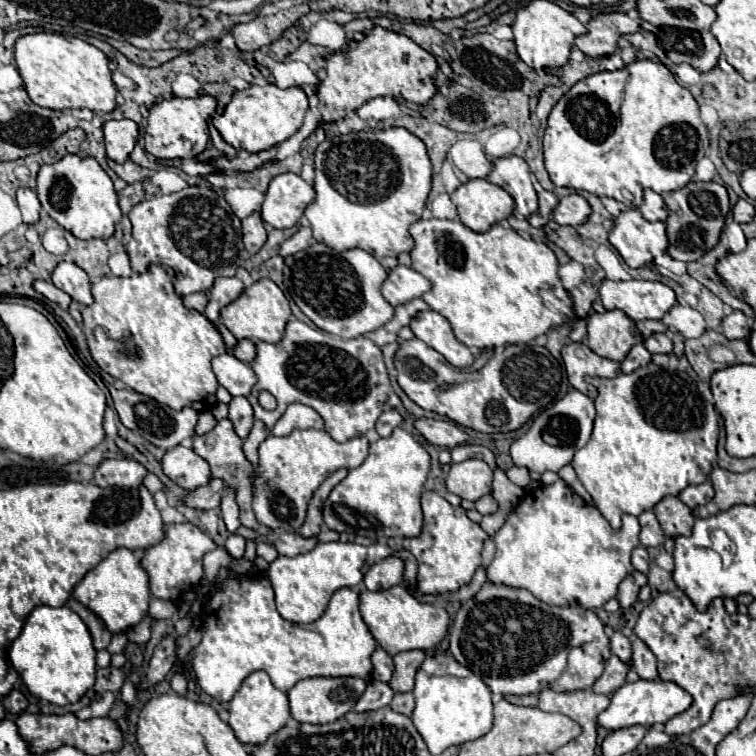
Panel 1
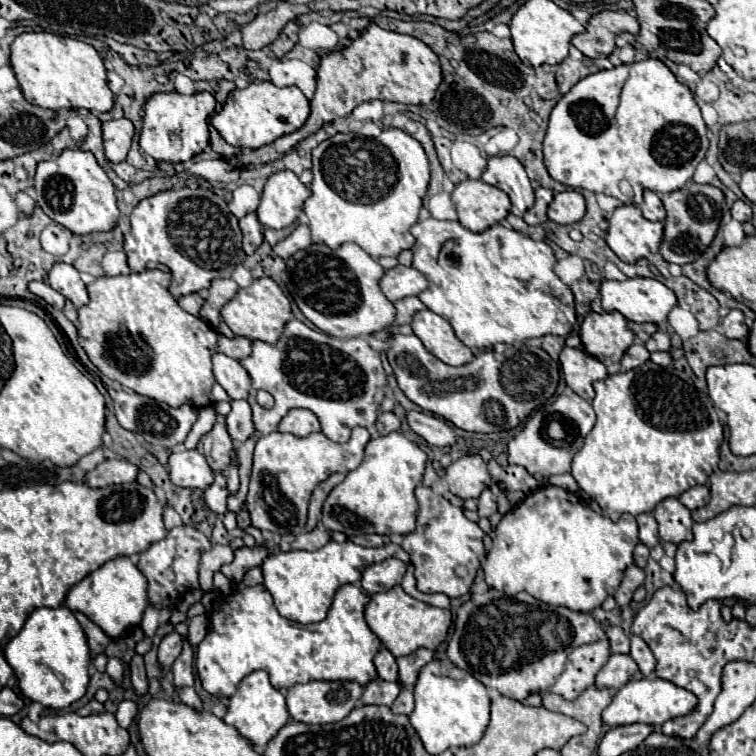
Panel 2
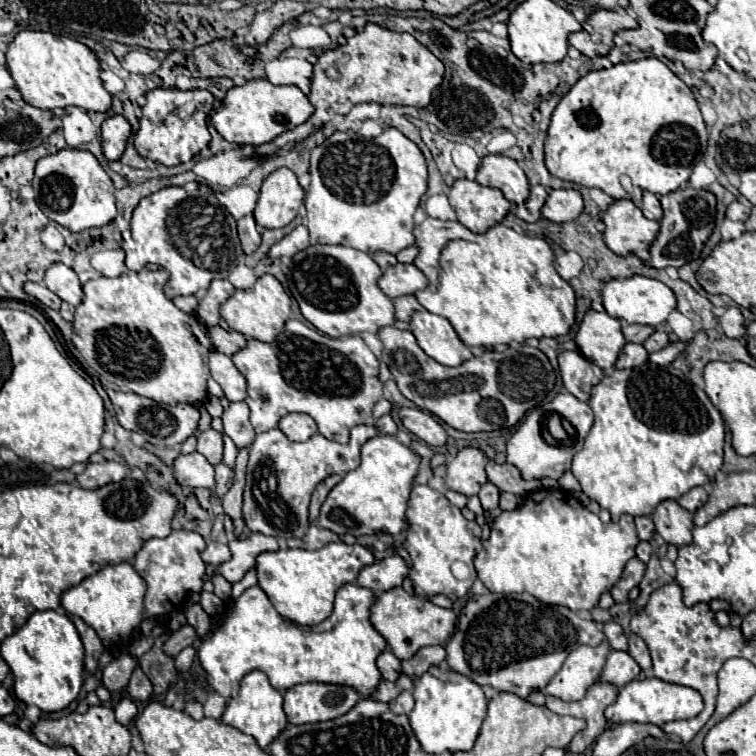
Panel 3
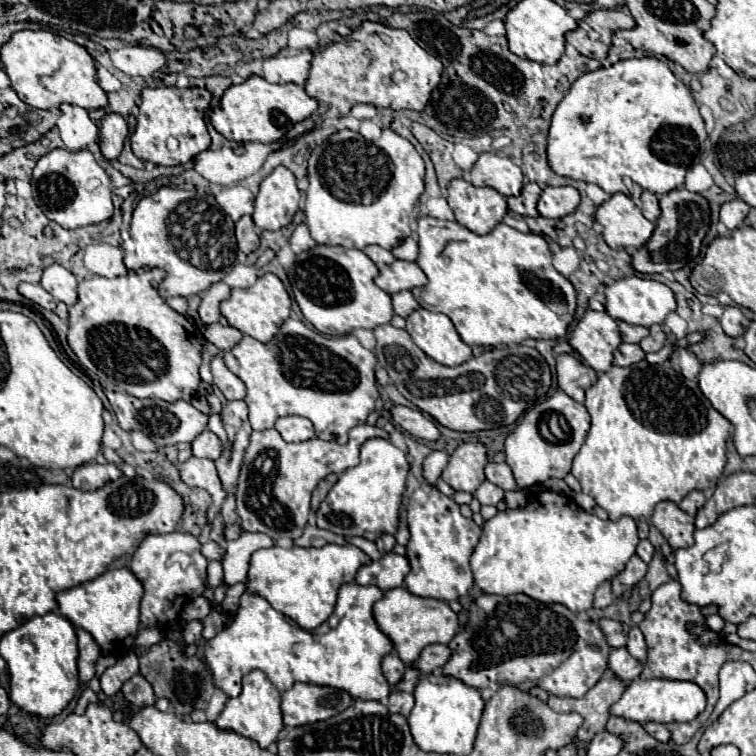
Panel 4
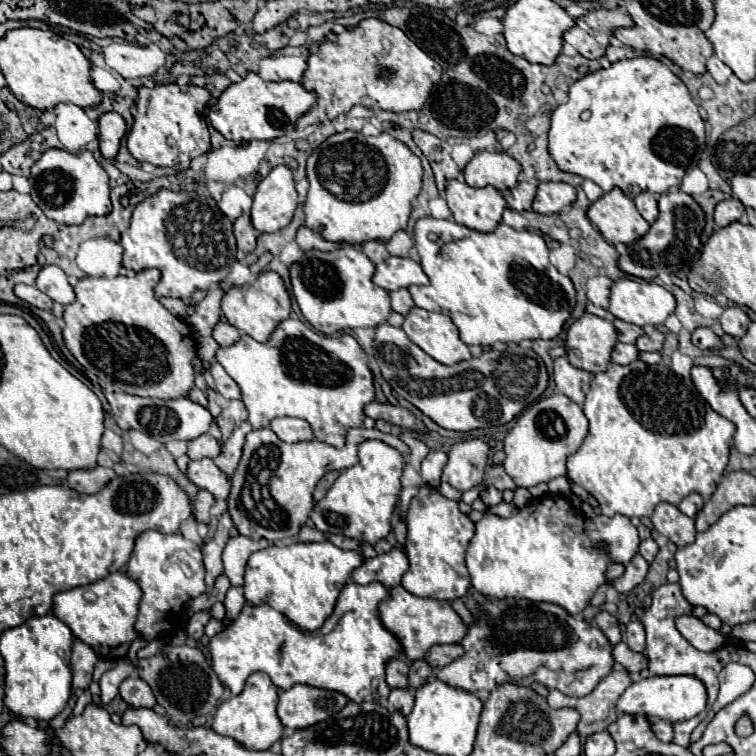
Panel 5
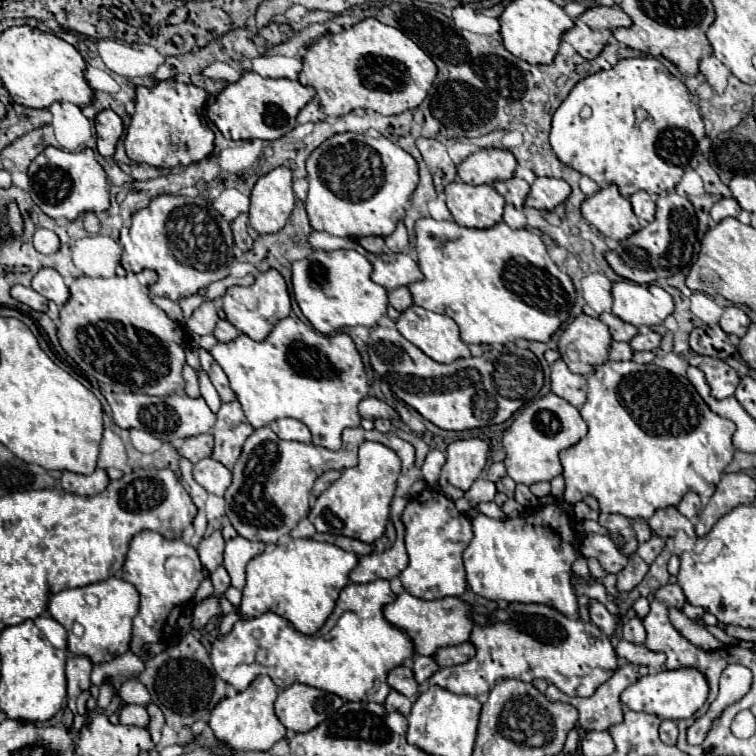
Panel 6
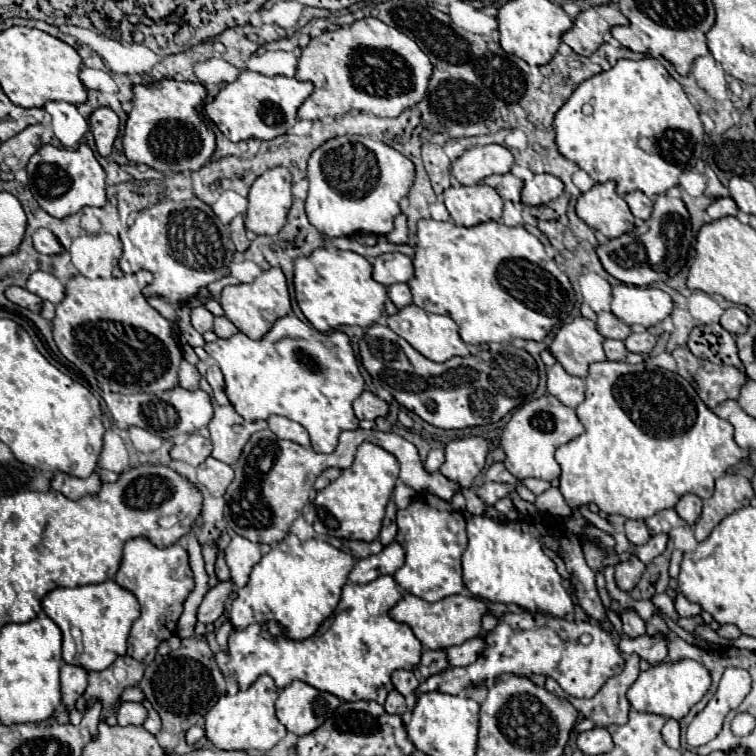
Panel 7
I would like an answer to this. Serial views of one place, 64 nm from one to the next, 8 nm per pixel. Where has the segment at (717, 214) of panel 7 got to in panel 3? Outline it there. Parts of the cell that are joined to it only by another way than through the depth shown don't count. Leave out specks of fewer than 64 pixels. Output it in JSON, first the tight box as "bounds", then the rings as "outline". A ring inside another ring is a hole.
{"bounds":[726,200,750,222],"outline":[[[736,200],[736,202],[732,202],[732,204],[728,206],[726,216],[728,216],[730,220],[740,220],[740,222],[744,222],[744,220],[750,216],[750,206],[748,206],[746,202]]]}

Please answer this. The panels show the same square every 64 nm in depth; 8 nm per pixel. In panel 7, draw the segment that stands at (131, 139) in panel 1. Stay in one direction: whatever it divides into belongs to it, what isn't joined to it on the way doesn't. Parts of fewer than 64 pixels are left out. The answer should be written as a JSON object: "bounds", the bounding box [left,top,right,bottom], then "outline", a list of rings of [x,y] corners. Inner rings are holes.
{"bounds":[90,108,120,156],"outline":[[[98,108],[90,116],[90,130],[96,140],[96,150],[100,156],[110,156],[112,144],[120,132],[120,120],[110,108]]]}

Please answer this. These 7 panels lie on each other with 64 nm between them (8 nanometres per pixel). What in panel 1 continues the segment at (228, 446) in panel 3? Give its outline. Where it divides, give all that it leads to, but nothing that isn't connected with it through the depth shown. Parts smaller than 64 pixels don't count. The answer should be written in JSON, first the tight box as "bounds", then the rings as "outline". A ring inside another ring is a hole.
{"bounds":[220,488,240,532],"outline":[[[226,488],[222,492],[222,504],[220,504],[220,512],[222,512],[222,520],[226,524],[226,528],[230,532],[236,532],[238,526],[240,526],[240,520],[238,520],[238,504],[234,500],[234,490],[232,488]]]}

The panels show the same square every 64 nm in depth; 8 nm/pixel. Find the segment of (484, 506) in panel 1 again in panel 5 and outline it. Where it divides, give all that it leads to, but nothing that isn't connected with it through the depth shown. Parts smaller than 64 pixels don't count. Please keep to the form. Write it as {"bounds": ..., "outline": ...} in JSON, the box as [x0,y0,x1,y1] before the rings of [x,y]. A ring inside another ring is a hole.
{"bounds":[480,486,502,504],"outline":[[[484,486],[482,488],[482,492],[480,492],[480,500],[484,502],[484,504],[500,504],[502,502],[502,492],[500,490],[496,490],[494,486]]]}

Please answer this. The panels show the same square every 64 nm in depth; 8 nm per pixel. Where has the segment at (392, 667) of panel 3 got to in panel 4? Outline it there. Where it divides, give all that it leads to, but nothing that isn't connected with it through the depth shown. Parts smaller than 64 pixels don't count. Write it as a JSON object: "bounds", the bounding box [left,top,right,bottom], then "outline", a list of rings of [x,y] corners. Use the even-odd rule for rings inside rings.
{"bounds":[382,652,406,684],"outline":[[[390,652],[382,658],[382,674],[386,676],[388,684],[398,684],[404,670],[406,670],[406,664],[398,658],[396,652]]]}

